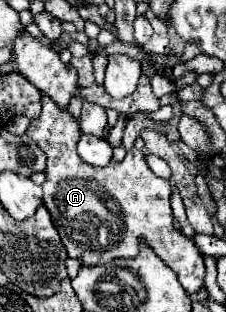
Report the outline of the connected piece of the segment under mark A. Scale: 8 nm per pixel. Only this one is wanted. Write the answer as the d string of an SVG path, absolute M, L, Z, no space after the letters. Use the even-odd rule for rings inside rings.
M43 95L43 109L27 127L27 135L47 155L47 181L43 183L43 205L49 209L53 223L71 259L79 259L87 267L105 265L115 259L131 259L139 253L139 243L151 247L179 277L189 295L203 289L205 261L201 251L181 231L173 227L171 195L173 185L157 177L145 163L145 155L137 149L127 151L121 163L111 161L107 167L91 167L77 155L77 139L81 137L79 121L69 111L59 109ZM127 215L127 241L125 241ZM103 219L103 245L89 245L89 235L83 229L97 231Z

